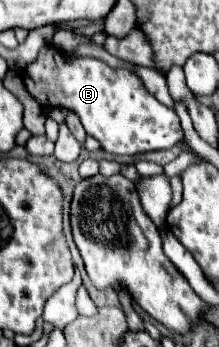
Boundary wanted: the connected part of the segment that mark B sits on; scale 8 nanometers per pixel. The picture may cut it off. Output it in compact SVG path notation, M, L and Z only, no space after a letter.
M52 44L42 46L38 58L24 68L24 86L30 96L42 104L44 110L54 106L68 108L78 114L88 136L96 138L102 148L114 156L134 156L150 150L168 150L184 138L180 118L174 110L158 102L144 86L144 82L128 68L112 68L98 58L66 58L62 50Z

